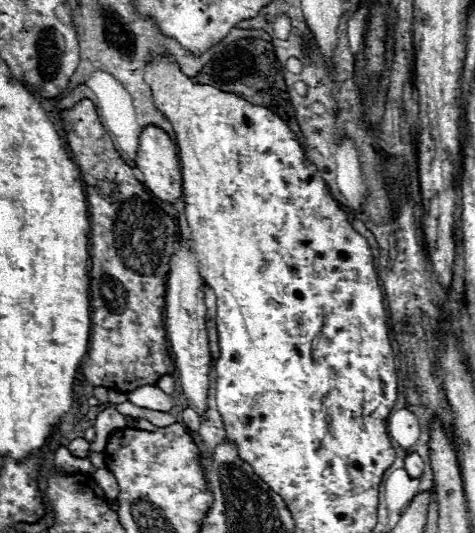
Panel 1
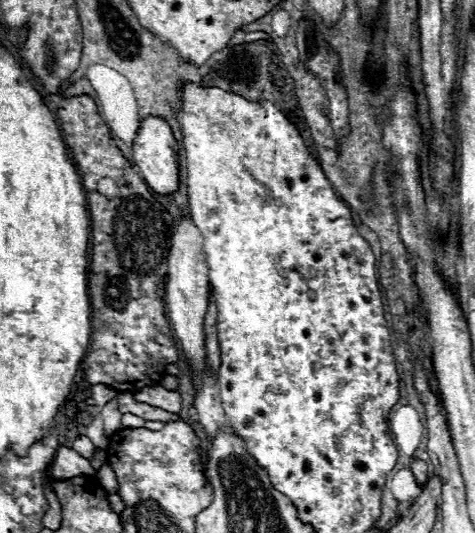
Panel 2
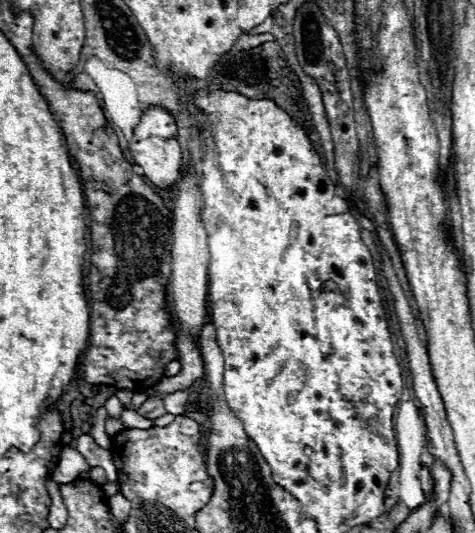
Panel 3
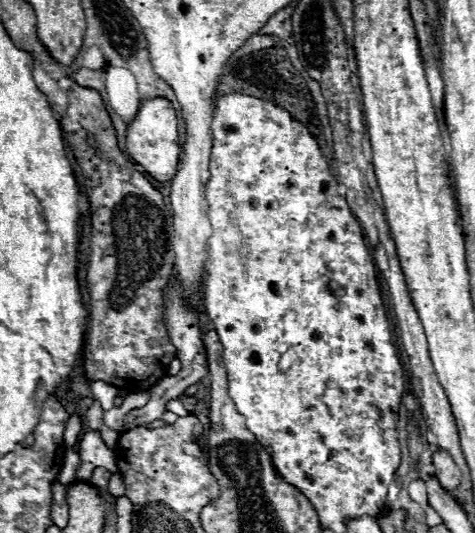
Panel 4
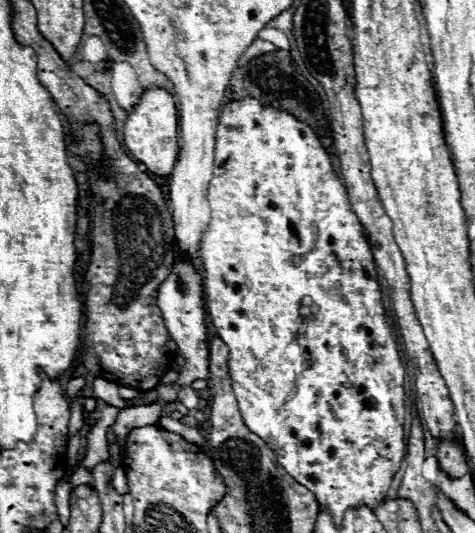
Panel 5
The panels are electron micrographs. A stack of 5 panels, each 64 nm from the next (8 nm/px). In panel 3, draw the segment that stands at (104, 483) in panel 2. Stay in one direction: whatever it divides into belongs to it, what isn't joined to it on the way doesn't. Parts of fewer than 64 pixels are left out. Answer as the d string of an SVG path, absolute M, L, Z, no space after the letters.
M82 434L76 438L76 444L74 448L84 456L84 460L88 462L88 466L100 466L104 468L106 472L106 480L108 482L116 482L118 480L118 472L116 472L116 466L112 462L112 454L110 450L104 450L100 448L88 434Z

